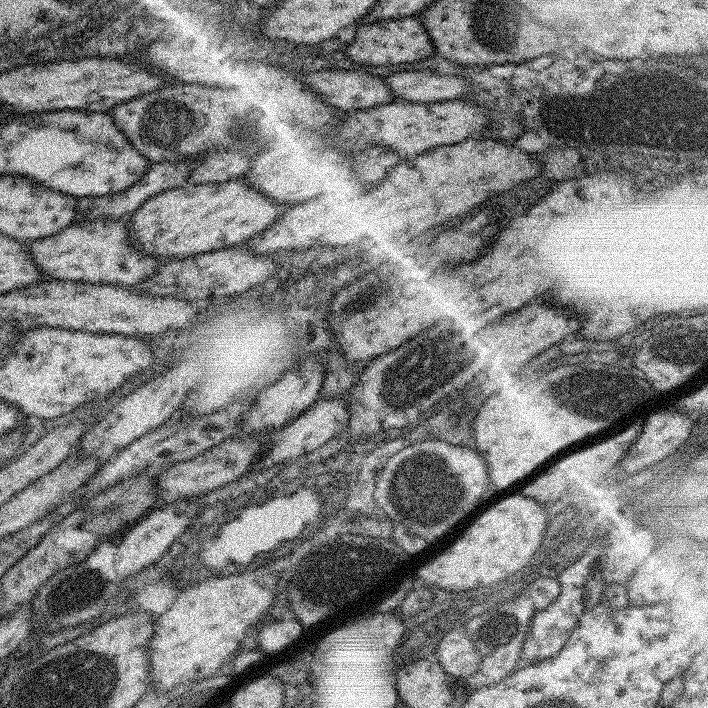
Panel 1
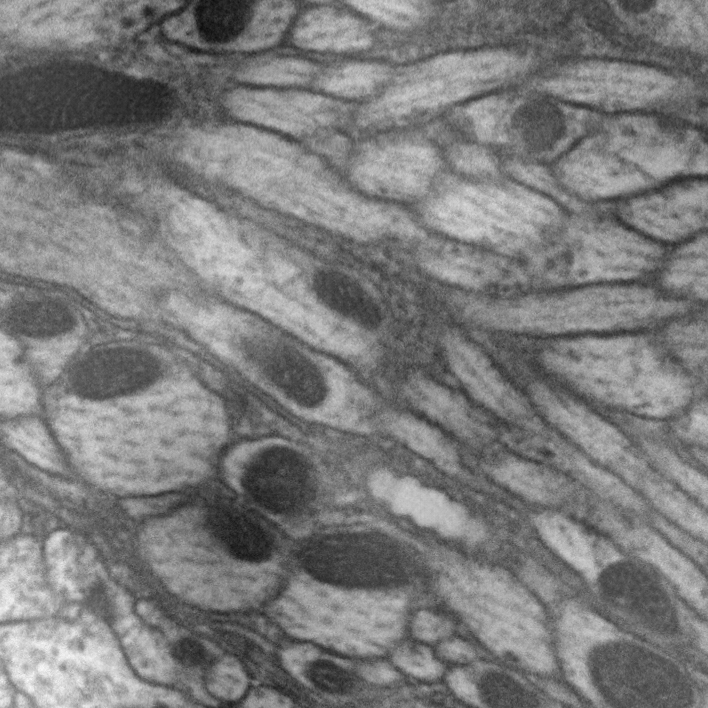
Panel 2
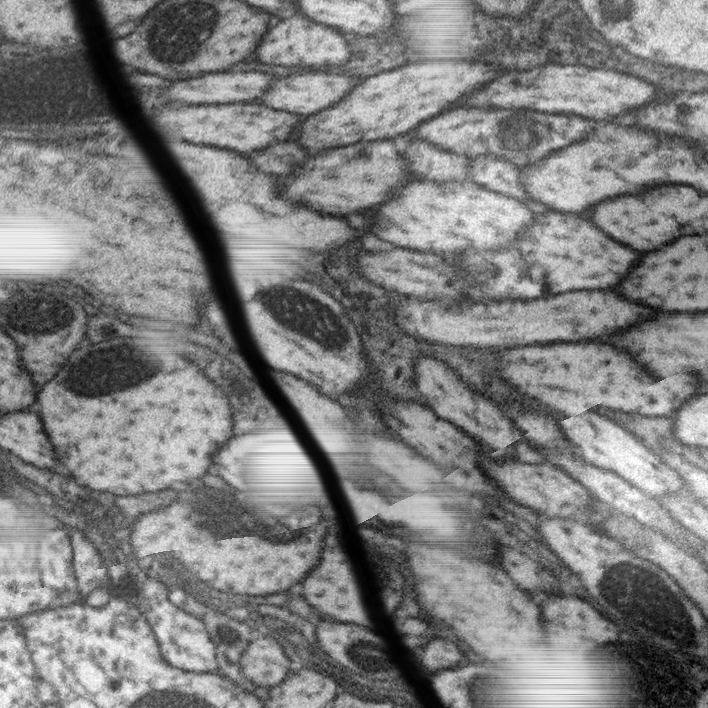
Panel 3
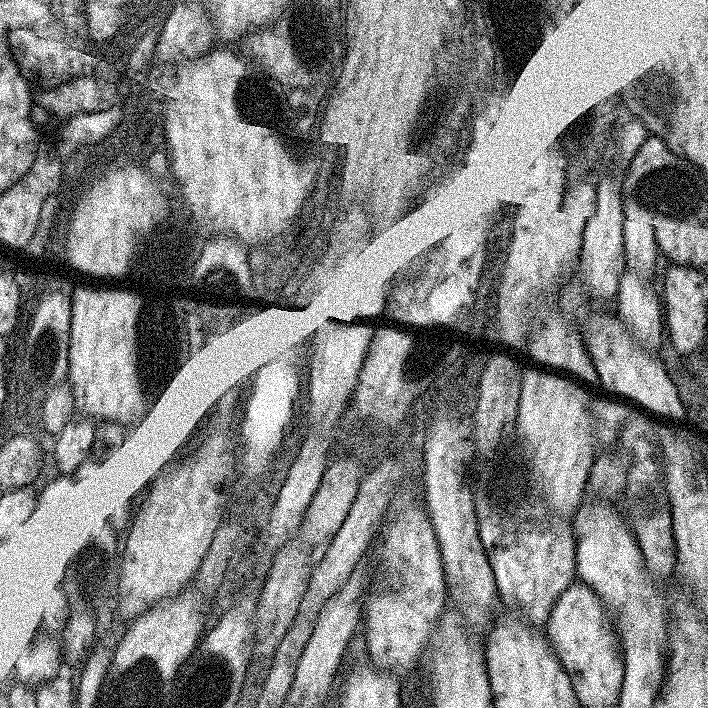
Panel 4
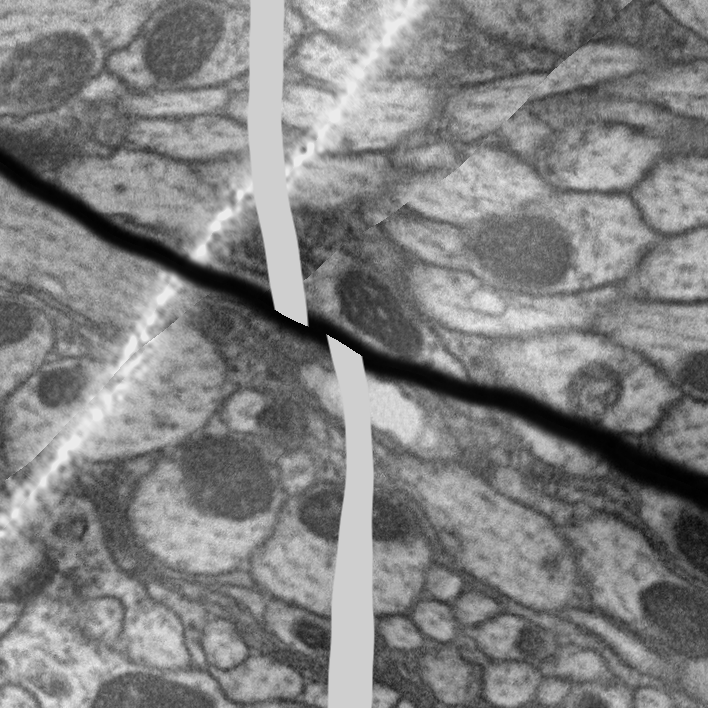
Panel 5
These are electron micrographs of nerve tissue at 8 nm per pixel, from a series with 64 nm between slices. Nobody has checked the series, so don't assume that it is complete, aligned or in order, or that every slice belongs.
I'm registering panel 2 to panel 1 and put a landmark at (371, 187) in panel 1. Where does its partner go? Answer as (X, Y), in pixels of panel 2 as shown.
(344, 173)

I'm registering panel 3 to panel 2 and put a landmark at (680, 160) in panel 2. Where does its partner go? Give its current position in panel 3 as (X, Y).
(660, 167)

